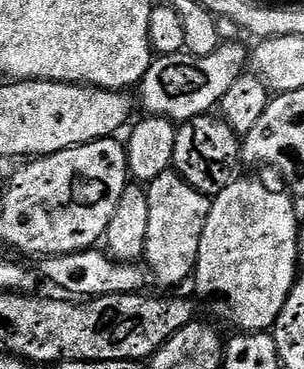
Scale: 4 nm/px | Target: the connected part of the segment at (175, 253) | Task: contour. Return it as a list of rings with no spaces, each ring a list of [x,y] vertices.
[[[175,171],[160,175],[149,182],[148,239],[146,240],[145,264],[149,272],[162,285],[178,285],[189,278],[198,264],[200,235],[208,219],[211,198],[202,194]]]

